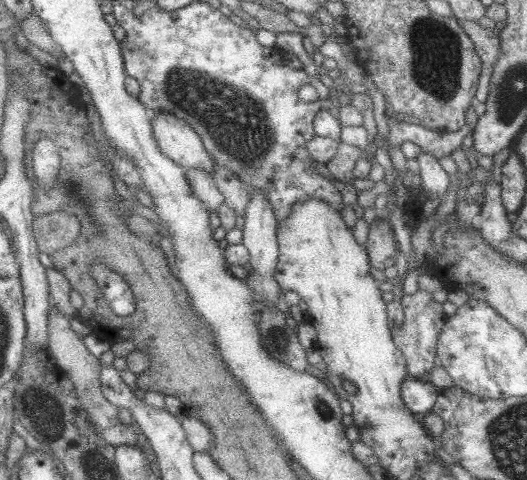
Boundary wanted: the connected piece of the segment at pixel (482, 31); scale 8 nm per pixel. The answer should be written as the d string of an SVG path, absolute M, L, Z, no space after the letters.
M458 22L463 27L466 34L468 34L468 37L472 39L476 52L481 58L482 70L480 79L478 80L475 97L481 103L486 103L492 71L494 71L494 65L496 65L496 61L498 61L498 57L500 57L500 53L502 53L502 48L500 48L501 40L498 36L498 31L482 28L478 22Z

